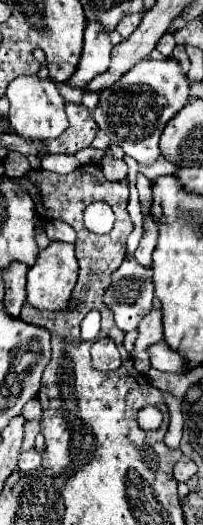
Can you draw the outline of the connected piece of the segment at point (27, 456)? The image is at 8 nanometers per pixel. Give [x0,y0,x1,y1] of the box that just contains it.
[19,449,41,473]

